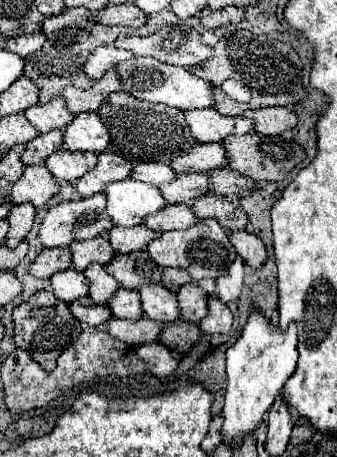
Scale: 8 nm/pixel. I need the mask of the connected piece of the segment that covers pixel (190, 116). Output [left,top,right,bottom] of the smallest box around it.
[185,108,255,142]

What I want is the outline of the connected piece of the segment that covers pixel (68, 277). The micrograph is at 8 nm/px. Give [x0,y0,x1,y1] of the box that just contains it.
[51,268,89,304]

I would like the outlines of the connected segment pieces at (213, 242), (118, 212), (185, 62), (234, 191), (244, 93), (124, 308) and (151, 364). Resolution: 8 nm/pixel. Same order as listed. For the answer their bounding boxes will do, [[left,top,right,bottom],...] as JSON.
[[149,220,237,280],[105,180,167,226],[115,24,213,68],[209,166,256,197],[221,79,251,103],[109,288,143,320],[137,342,179,376]]

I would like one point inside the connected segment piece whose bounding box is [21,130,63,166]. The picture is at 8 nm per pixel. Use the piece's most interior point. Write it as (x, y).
(37, 150)

